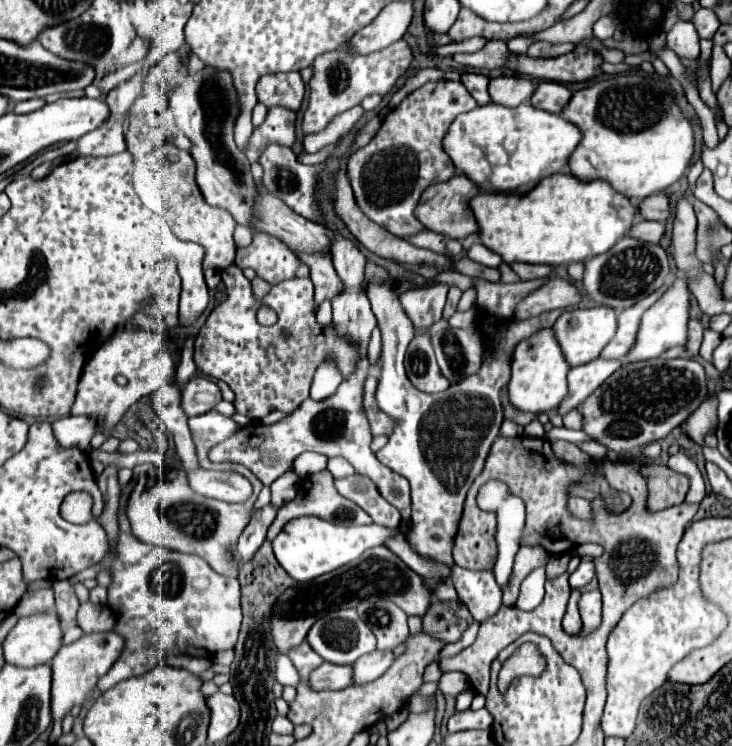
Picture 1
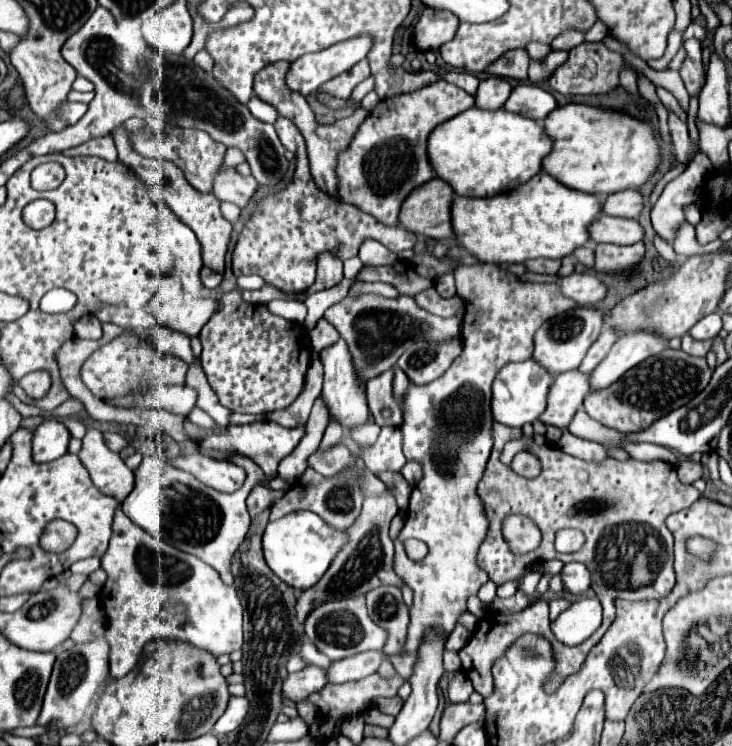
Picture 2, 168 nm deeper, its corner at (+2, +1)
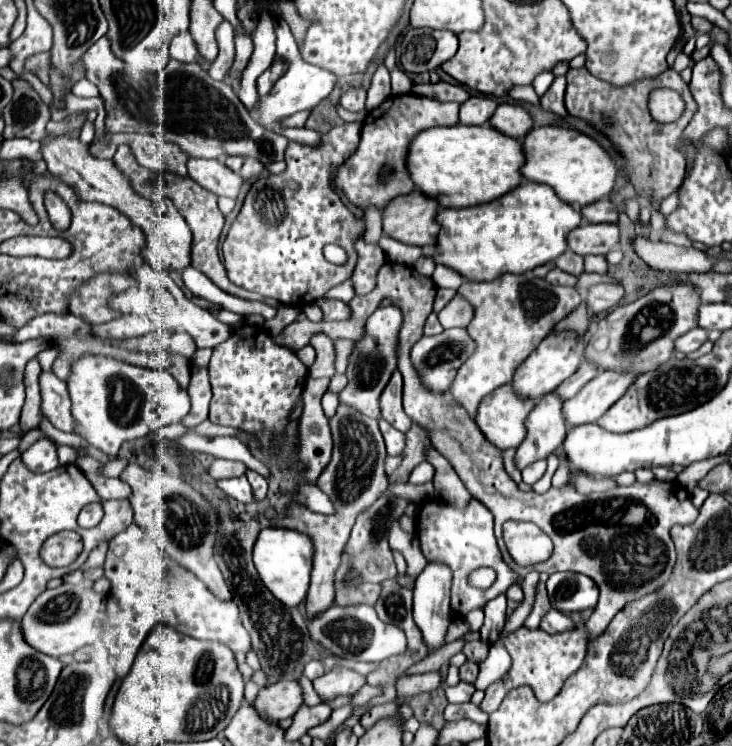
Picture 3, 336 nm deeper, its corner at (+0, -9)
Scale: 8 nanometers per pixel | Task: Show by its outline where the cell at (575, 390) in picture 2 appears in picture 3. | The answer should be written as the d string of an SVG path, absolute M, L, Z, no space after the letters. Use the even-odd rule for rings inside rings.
M552 392L542 396L526 416L526 436L516 448L514 456L518 470L524 470L536 460L548 458L548 454L556 452L562 446L568 426L562 420L560 408L562 400L558 400L558 396Z

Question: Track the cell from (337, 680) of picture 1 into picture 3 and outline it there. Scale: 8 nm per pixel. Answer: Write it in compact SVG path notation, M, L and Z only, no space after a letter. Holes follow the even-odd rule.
M288 680L264 686L258 692L252 706L256 708L258 714L266 714L266 718L270 720L282 720L292 718L300 704L302 704L302 688L298 686L298 682Z

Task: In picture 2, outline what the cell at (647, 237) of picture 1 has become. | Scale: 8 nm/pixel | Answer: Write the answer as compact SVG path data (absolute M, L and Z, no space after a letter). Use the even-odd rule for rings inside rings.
M600 216L600 222L592 226L592 242L612 242L612 244L636 244L644 238L644 228L638 220Z

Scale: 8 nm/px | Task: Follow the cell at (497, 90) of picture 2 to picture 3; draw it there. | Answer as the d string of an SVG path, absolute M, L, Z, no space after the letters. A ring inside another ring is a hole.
M472 96L464 104L460 104L460 124L480 126L490 120L496 110L496 100L488 96Z

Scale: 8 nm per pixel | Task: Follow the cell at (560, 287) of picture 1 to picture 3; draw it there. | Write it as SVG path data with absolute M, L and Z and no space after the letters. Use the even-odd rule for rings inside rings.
M596 284L588 288L588 306L594 314L616 308L624 296L624 288L618 284Z

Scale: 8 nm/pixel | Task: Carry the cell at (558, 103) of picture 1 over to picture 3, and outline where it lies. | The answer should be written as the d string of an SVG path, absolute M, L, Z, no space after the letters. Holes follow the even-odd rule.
M500 104L490 118L490 126L498 132L504 132L510 138L522 138L532 128L532 118L520 106Z

